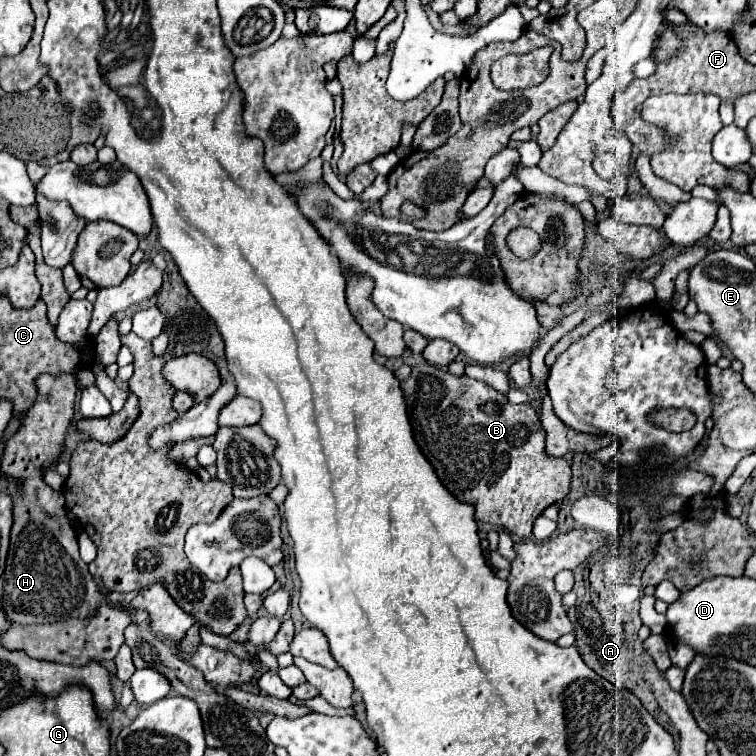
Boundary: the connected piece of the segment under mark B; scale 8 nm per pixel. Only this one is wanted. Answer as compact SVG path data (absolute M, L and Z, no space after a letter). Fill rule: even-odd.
M432 364L414 366L410 378L400 382L400 388L408 404L408 416L418 448L432 464L444 488L450 490L458 502L474 506L474 518L478 522L502 526L520 540L528 540L532 536L532 524L544 508L562 502L570 492L570 464L564 458L552 458L546 454L546 432L540 416L530 406L512 406L508 398L492 386L468 376L452 376L448 370Z

